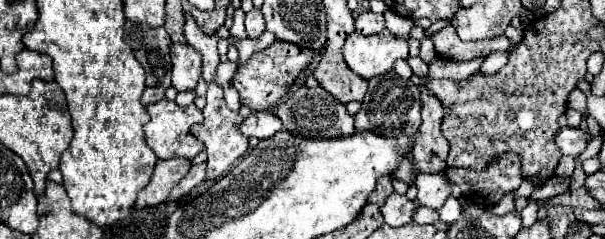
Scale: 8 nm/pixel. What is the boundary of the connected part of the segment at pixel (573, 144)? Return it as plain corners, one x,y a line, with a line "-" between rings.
563,127
557,133
555,143
557,143
557,147
561,149
563,155
571,155
571,157
581,155
585,151
585,147
587,147
585,133
579,127

